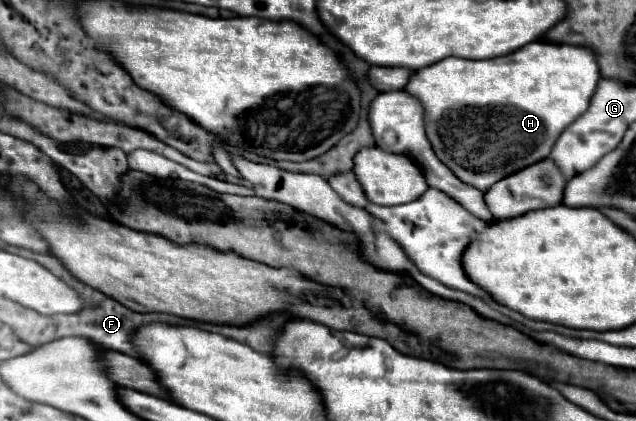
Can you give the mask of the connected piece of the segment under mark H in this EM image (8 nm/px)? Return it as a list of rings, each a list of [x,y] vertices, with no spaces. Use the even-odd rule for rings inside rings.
[[[539,40],[493,60],[445,58],[417,70],[405,90],[417,96],[425,106],[427,136],[437,158],[449,166],[459,180],[479,190],[487,190],[497,180],[547,158],[559,134],[587,112],[599,80],[601,72],[593,48]]]

